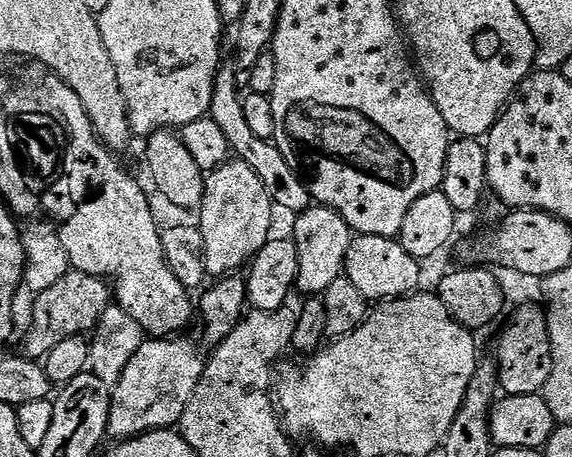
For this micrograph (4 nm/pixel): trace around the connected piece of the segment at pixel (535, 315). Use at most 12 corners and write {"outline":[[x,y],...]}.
{"outline":[[530,303],[498,339],[498,386],[537,395],[552,373],[546,312]]}

